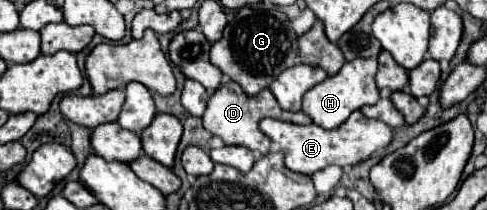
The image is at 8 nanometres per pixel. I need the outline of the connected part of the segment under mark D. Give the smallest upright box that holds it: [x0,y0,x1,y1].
[203,81,311,155]

